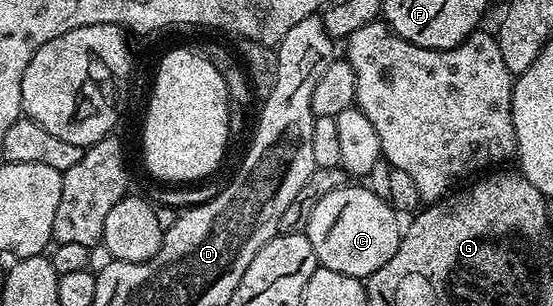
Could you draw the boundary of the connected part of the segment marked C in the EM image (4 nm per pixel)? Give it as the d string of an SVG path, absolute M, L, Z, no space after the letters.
M346 184L315 204L303 232L311 240L320 265L331 268L331 272L343 272L343 276L368 280L399 248L403 226L397 223L397 218L398 211L388 201L375 196L368 185Z

